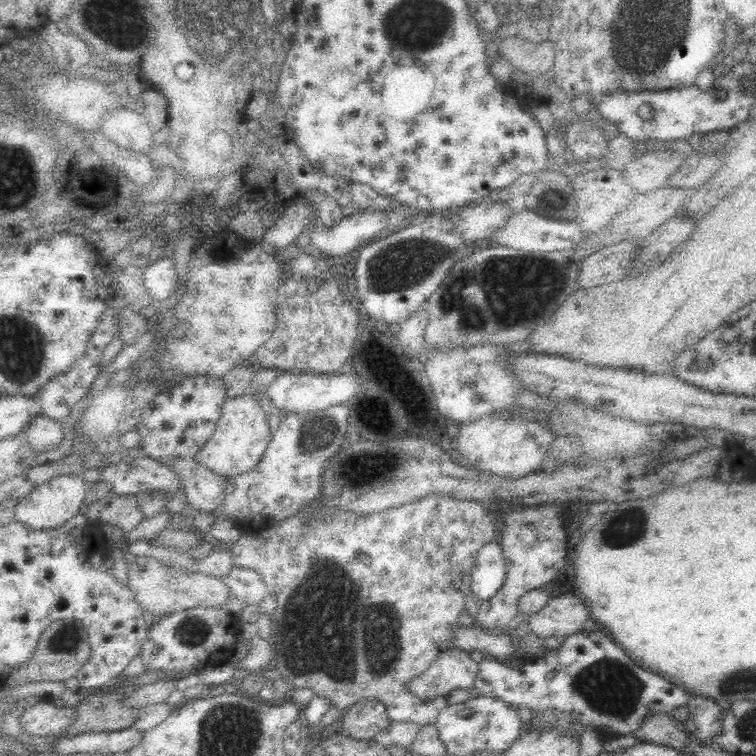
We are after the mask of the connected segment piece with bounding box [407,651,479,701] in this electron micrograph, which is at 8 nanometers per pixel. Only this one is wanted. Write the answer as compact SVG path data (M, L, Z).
M446 651L422 676L416 676L407 688L418 699L426 701L444 699L458 690L473 693L478 672L478 668L469 665L465 657Z

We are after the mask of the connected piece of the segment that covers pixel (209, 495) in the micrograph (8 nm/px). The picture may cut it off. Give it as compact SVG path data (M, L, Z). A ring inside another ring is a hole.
M197 459L176 460L168 464L178 473L184 487L186 506L209 513L223 507L227 479L201 465Z

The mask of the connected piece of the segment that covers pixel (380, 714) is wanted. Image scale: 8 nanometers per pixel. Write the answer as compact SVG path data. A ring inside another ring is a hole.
M362 702L350 708L339 720L338 730L356 740L373 740L374 736L390 725L384 706L376 702Z

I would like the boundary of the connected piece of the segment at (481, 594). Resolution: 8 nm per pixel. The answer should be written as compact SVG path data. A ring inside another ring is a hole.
M500 541L484 545L471 570L470 594L488 602L498 594L505 578L506 567Z

